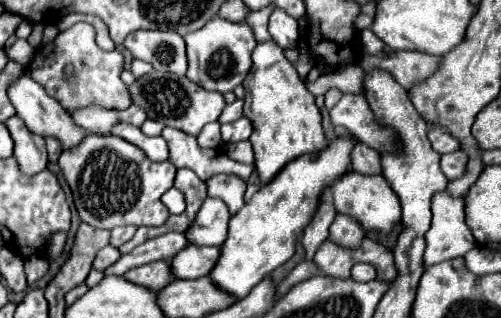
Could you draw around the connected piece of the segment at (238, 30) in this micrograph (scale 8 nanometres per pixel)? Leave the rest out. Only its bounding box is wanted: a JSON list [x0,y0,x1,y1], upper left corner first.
[184,17,256,93]

